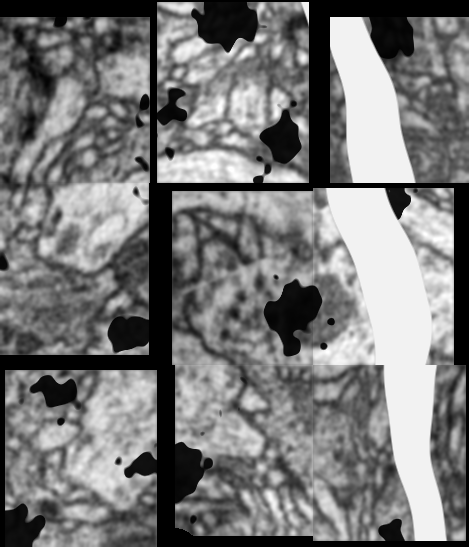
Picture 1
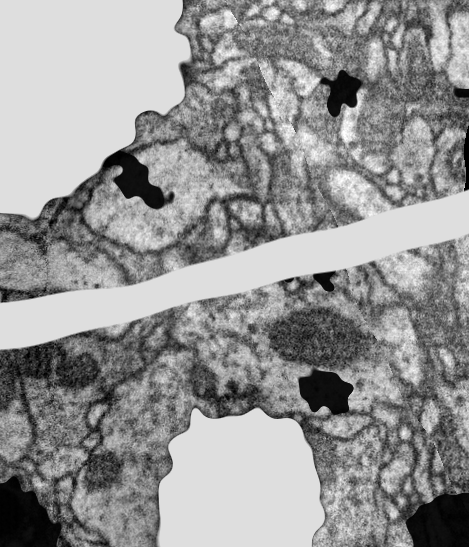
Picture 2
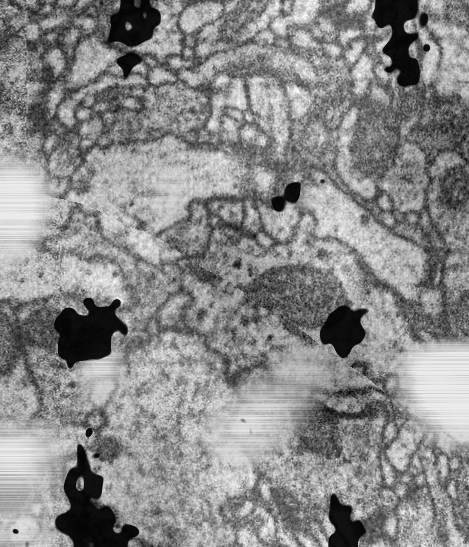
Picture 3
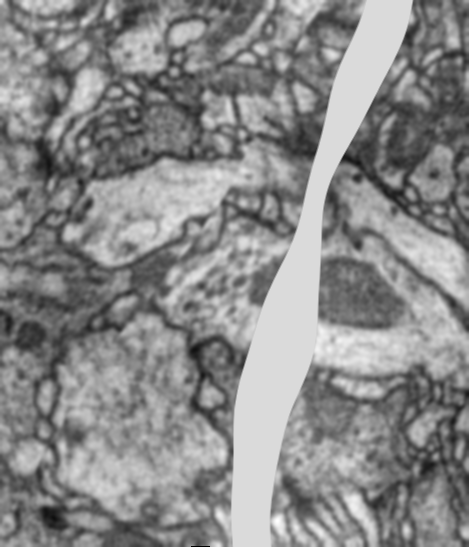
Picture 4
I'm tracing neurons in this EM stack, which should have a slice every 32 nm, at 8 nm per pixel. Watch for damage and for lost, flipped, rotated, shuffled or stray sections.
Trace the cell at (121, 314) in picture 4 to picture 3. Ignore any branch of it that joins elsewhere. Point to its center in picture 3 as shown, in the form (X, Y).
(172, 316)

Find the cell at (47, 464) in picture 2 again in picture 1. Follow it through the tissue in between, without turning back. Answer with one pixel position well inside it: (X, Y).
(57, 436)

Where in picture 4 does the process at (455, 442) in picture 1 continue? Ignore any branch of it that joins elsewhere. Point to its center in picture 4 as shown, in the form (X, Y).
(459, 452)

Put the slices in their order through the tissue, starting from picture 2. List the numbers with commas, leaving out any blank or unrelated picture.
2, 3, 4, 1

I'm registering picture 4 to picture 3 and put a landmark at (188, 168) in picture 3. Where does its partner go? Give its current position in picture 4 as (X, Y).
(184, 187)

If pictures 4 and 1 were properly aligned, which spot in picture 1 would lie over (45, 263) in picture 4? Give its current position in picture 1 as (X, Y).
(29, 278)

